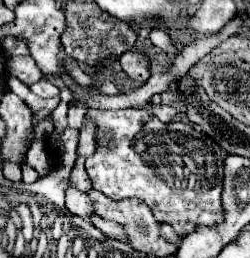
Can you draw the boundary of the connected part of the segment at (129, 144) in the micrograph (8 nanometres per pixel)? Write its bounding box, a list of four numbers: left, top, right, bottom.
[85,109,223,237]

